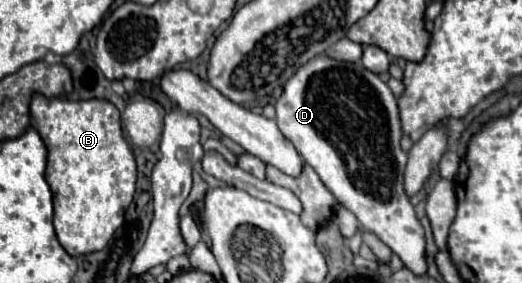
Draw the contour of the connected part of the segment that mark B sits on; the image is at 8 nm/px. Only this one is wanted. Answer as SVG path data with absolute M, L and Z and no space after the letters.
M33 95L31 117L49 151L45 179L53 193L53 209L55 209L53 225L61 247L73 257L103 251L113 233L123 225L125 211L133 201L135 183L137 183L135 157L131 153L129 143L123 137L117 107L103 99L67 101L59 97L49 99L43 95Z

